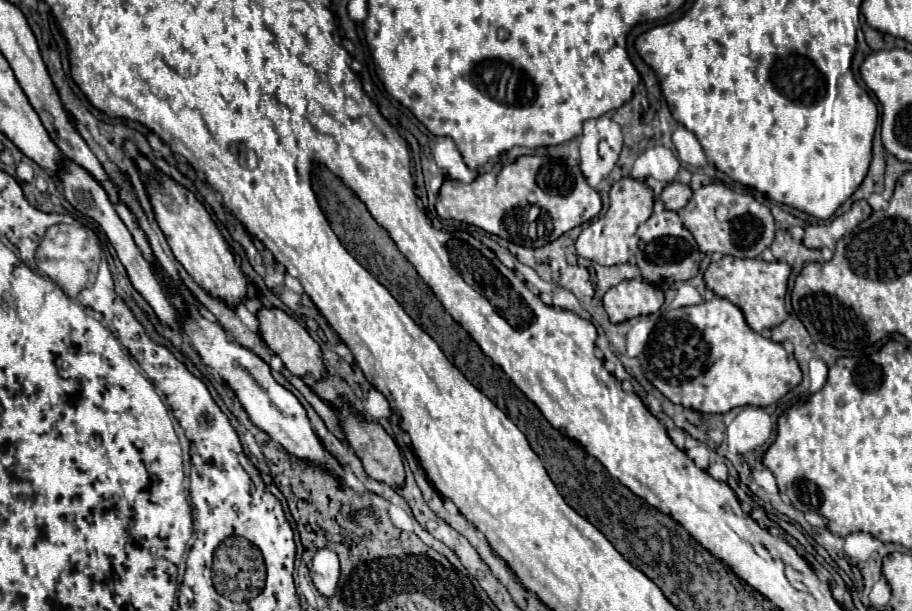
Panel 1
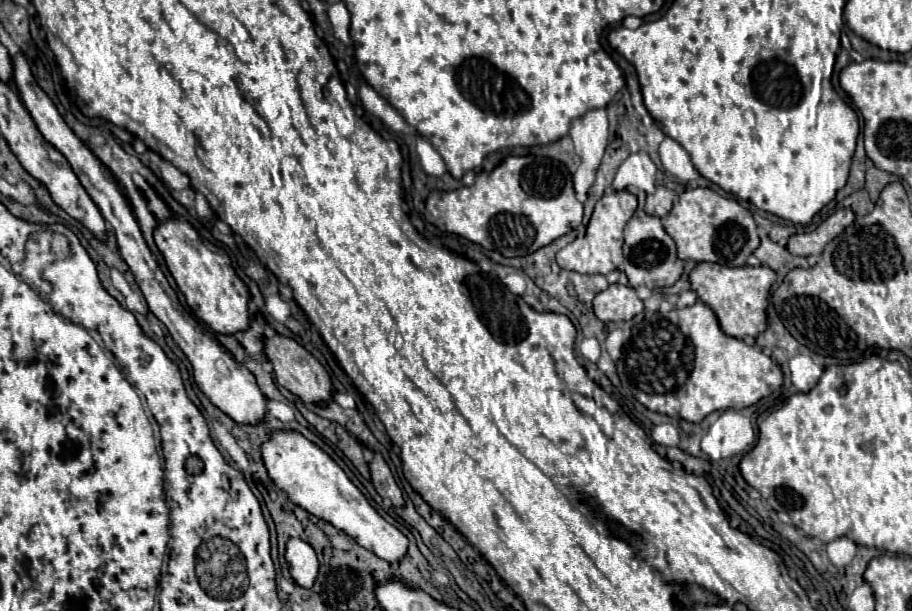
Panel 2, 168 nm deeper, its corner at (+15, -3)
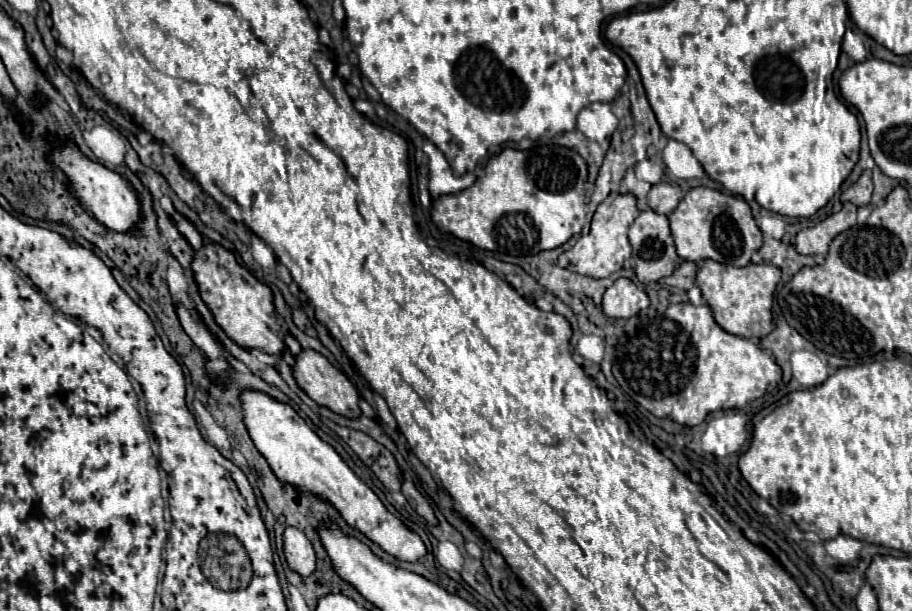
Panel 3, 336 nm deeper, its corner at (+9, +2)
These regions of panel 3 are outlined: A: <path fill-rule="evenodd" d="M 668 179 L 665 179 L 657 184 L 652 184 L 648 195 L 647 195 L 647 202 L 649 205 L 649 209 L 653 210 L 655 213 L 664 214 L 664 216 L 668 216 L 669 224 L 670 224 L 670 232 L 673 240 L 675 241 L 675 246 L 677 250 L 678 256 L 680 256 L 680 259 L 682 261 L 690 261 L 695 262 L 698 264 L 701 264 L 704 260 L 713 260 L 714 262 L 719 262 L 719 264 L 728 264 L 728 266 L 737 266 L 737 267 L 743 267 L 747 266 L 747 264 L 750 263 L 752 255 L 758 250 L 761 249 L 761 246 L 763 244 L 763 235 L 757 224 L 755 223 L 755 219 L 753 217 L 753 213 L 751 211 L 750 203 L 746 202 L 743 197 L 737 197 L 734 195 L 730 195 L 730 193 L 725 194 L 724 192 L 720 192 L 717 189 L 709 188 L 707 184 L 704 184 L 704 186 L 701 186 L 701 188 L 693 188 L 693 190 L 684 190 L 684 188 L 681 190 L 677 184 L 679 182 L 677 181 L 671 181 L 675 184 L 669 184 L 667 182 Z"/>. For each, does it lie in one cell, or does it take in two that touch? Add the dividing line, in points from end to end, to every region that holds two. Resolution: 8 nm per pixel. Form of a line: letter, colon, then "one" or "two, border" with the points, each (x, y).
A: two, border (685, 190), (676, 206), (668, 215)

